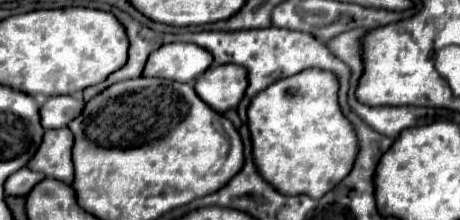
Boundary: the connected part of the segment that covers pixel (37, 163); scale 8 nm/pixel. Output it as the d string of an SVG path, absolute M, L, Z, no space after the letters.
M67 128L45 130L41 146L29 160L27 168L41 172L49 178L71 184L73 162L71 162L71 132Z

